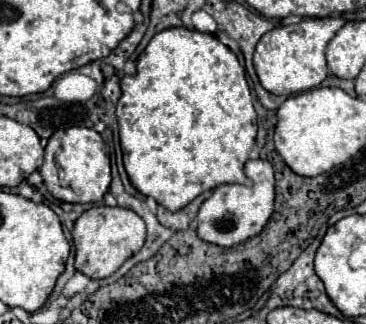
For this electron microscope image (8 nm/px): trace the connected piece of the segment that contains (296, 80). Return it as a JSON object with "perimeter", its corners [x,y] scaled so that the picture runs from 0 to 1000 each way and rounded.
{"perimeter":[[[831,56],[820,74],[760,80],[721,105],[694,154],[694,216],[710,259],[732,284],[776,296],[874,265],[874,253],[896,235],[885,154],[940,74],[940,56]]]}

